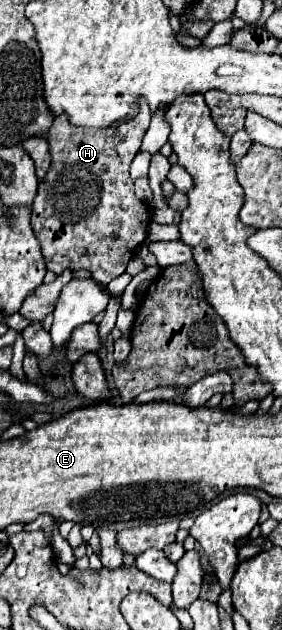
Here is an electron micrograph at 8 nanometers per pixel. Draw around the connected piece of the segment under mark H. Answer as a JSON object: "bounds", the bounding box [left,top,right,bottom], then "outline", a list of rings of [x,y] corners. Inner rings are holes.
{"bounds":[31,97,151,285],"outline":[[[143,97],[137,99],[139,113],[133,119],[123,119],[111,127],[75,127],[67,115],[57,115],[49,129],[49,153],[51,167],[39,183],[37,197],[33,201],[31,227],[41,243],[45,265],[49,271],[61,275],[65,269],[87,269],[101,285],[119,277],[137,247],[147,239],[147,227],[151,223],[149,207],[137,199],[129,167],[137,155],[143,135],[151,123],[151,109]]]}

